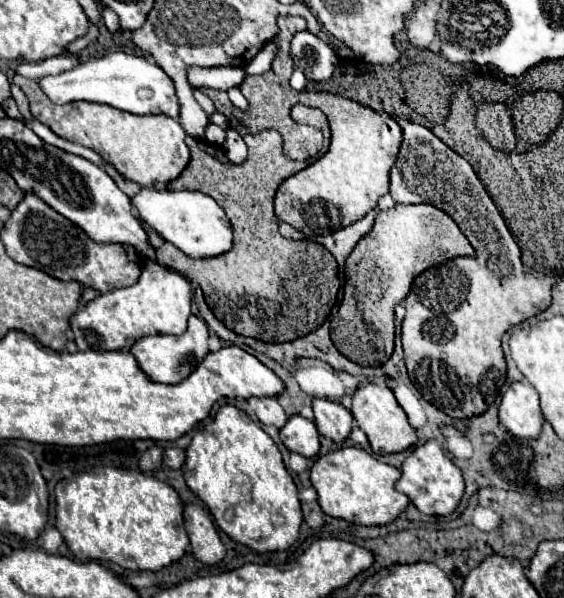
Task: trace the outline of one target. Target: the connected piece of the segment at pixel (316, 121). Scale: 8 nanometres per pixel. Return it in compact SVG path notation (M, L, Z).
M294 105L291 109L291 116L294 121L301 121L301 124L309 124L322 131L324 135L324 149L322 149L322 153L326 153L331 139L326 115L320 109L312 109L312 107L306 107L306 105Z

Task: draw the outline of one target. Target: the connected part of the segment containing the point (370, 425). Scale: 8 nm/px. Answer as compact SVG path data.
M366 383L366 385L358 387L354 397L352 397L352 409L350 411L352 411L352 417L358 423L358 427L366 433L370 447L376 455L398 453L398 451L412 447L418 441L414 427L410 427L406 413L402 411L394 393L388 387L380 387L374 383Z

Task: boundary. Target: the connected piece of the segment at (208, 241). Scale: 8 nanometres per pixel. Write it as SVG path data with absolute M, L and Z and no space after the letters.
M142 189L132 197L132 205L138 211L138 219L154 229L164 241L178 247L184 255L192 259L216 257L232 247L232 231L226 213L214 199L202 195L200 191L154 191Z

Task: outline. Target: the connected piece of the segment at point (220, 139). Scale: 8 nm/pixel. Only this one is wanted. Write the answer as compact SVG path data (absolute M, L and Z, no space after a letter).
M212 121L206 125L204 135L206 135L206 141L210 141L210 143L214 143L214 145L222 145L222 143L224 143L224 139L226 139L224 129L220 129L220 127L218 127L218 125L214 125Z

